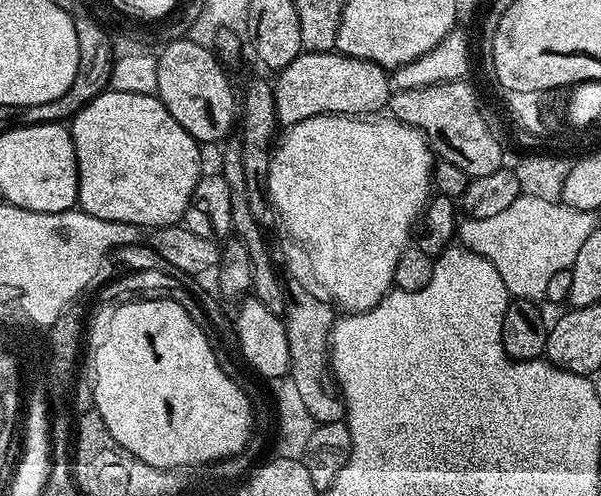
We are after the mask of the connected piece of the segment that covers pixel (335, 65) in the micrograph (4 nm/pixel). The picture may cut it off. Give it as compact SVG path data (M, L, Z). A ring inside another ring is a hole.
M331 51L328 53L300 52L298 57L292 59L287 66L277 74L278 82L273 82L274 106L278 109L279 122L288 117L288 109L298 109L300 120L308 119L306 109L318 109L322 114L340 114L340 93L354 93L354 91L366 91L366 89L392 89L391 80L387 70L374 61L365 61L359 57L347 57L345 53Z

